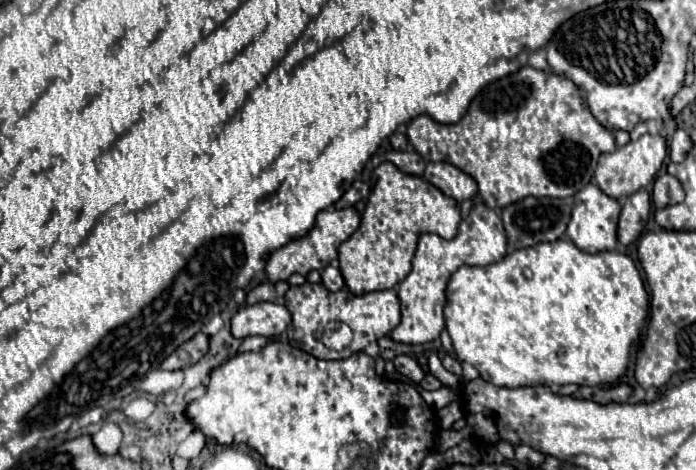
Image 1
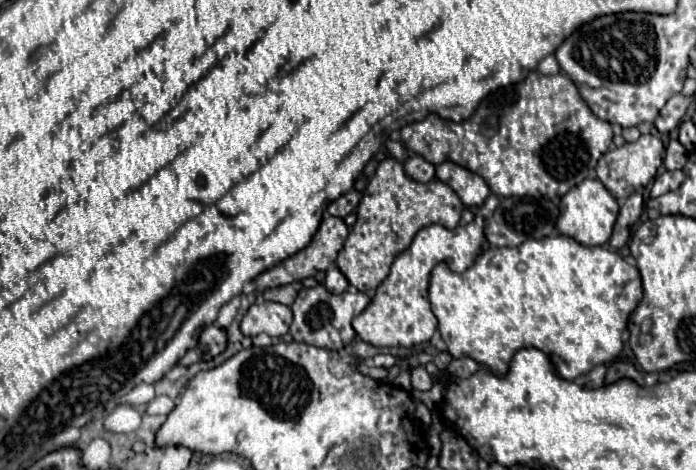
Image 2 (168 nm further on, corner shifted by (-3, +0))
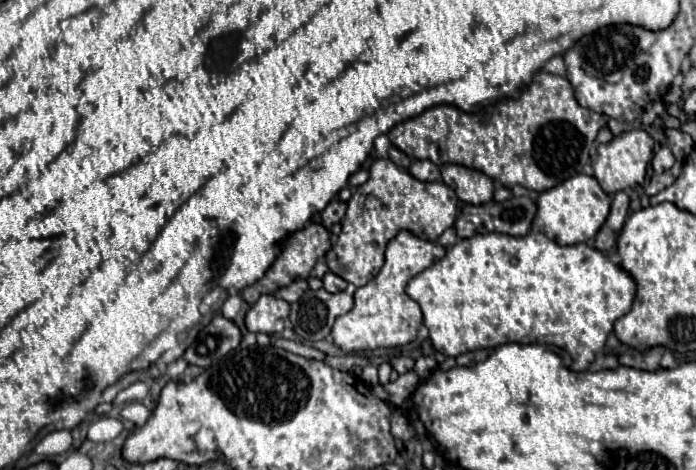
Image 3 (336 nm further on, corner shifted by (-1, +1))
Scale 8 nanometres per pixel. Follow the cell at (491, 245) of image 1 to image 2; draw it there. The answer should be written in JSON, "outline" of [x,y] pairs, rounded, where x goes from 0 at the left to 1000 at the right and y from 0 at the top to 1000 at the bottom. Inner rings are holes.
{"outline":[[[704,413],[698,421],[695,438],[684,451],[681,472],[675,472],[670,481],[655,481],[652,489],[641,489],[632,477],[621,477],[621,481],[601,489],[592,519],[566,549],[566,557],[560,566],[560,583],[540,613],[526,660],[506,681],[506,698],[509,698],[511,715],[520,728],[534,732],[540,740],[563,740],[563,736],[589,740],[589,736],[615,728],[629,694],[629,681],[621,668],[618,643],[615,643],[618,579],[629,557],[638,557],[638,553],[647,553],[649,557],[647,566],[658,579],[678,566],[684,540],[690,540],[693,519],[698,515],[695,494],[693,494],[695,464],[707,460],[716,430],[718,430],[716,417]]]}

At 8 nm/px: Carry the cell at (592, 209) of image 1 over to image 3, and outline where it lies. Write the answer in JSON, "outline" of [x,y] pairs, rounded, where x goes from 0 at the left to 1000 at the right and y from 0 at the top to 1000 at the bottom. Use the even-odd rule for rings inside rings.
{"outline":[[[839,368],[825,372],[810,389],[799,394],[796,402],[776,411],[770,436],[773,436],[773,453],[767,474],[779,479],[784,487],[784,500],[805,521],[851,513],[859,487],[865,483],[865,470],[871,470],[871,453],[876,453],[876,419],[865,406],[865,398],[853,377]]]}

